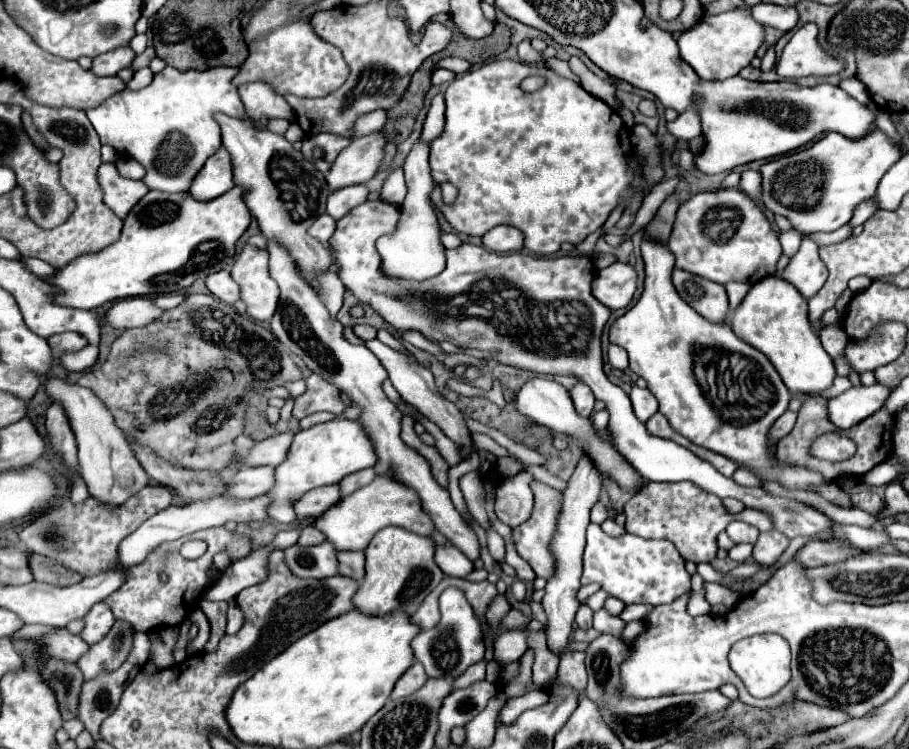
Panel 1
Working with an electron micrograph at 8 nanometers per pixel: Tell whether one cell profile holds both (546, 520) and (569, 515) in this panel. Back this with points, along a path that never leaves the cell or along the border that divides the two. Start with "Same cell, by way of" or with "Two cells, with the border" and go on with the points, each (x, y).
Two cells, with the border (550, 548), (550, 540), (554, 536), (558, 514), (560, 514), (560, 506), (562, 506), (560, 504), (562, 492)

